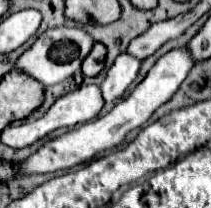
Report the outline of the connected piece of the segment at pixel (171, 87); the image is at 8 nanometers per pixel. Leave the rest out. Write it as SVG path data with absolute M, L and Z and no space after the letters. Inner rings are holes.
M187 46L169 50L167 54L163 54L155 62L155 66L143 78L143 82L139 82L135 86L135 90L127 98L123 98L119 104L115 104L111 112L107 112L105 116L99 116L99 118L95 118L95 120L91 120L91 122L87 122L87 124L83 124L79 128L73 128L73 130L69 130L67 134L63 134L63 136L59 136L55 140L45 142L35 154L31 154L25 162L21 162L19 176L69 170L69 168L73 168L77 164L83 164L83 162L91 160L93 156L97 156L97 154L101 154L101 152L105 152L109 148L119 146L131 130L143 126L161 104L171 100L171 96L177 92L181 82L187 78L187 74L193 68L193 64L195 64L195 60L193 60L193 56L191 56Z

